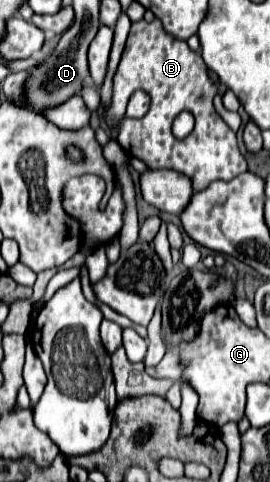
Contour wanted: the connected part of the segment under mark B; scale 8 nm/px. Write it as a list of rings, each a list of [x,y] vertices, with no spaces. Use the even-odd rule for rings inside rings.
[[[135,21],[131,23],[131,31],[123,49],[121,63],[113,77],[113,103],[107,111],[107,117],[119,121],[119,145],[131,157],[137,157],[149,165],[149,169],[173,169],[185,173],[193,181],[195,191],[203,191],[209,183],[221,179],[231,181],[243,171],[247,171],[245,157],[237,147],[235,131],[227,127],[221,115],[215,111],[213,97],[219,87],[207,77],[207,67],[201,55],[193,53],[189,45],[181,39],[171,37],[163,31],[161,21],[153,23]],[[137,91],[145,91],[151,97],[151,107],[145,117],[131,119],[125,117],[125,109],[129,97]],[[189,111],[195,117],[195,127],[191,137],[175,139],[171,133],[173,119],[181,113]]]

